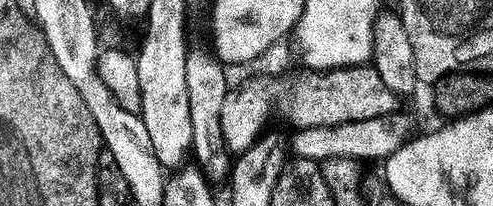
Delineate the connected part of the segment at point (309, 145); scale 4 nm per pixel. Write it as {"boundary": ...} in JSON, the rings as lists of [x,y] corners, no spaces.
{"boundary":[[[396,113],[377,117],[373,121],[357,121],[353,125],[322,127],[321,129],[299,129],[294,132],[295,140],[290,140],[289,151],[295,159],[311,159],[320,165],[328,159],[353,159],[375,163],[393,157],[401,148],[416,138],[415,123],[407,115]]]}

